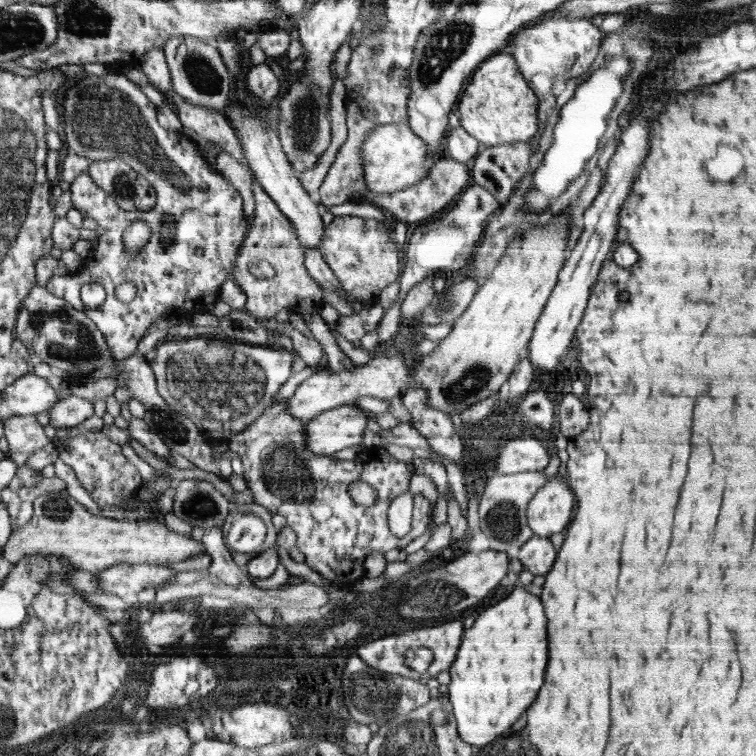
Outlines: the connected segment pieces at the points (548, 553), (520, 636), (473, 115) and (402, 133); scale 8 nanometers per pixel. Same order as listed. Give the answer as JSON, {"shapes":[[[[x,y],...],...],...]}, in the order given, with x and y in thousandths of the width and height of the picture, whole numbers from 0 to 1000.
{"shapes":[[[[705,708],[694,717],[683,735],[696,753],[706,761],[717,762],[731,751],[737,733],[726,712]]],[[[685,774],[656,802],[648,802],[635,810],[627,828],[616,833],[616,849],[611,849],[611,860],[606,860],[603,873],[593,885],[597,892],[593,919],[599,930],[599,943],[606,951],[610,976],[631,992],[676,968],[680,955],[709,926],[712,913],[720,905],[722,881],[725,881],[725,839],[717,796],[713,788],[706,788],[706,782],[696,783],[693,775]]],[[[672,66],[640,81],[606,136],[611,169],[632,185],[638,196],[701,189],[714,172],[713,153],[709,153],[713,144],[709,122],[696,108],[683,82]]],[[[540,161],[500,165],[478,193],[478,209],[481,210],[484,250],[500,257],[524,255],[553,243],[558,235],[563,193],[561,183],[550,177]]]]}

